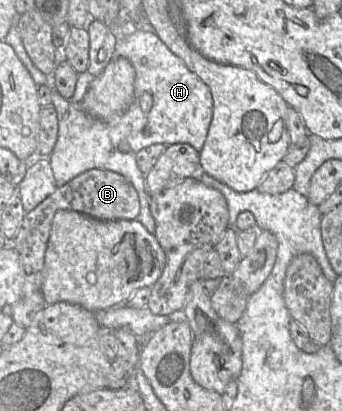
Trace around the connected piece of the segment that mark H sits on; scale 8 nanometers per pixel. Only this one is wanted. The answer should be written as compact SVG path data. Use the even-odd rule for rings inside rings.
M131 29L128 31L128 33L121 35L120 37L117 36L117 43L116 43L116 47L115 47L115 56L124 57L124 58L128 59L134 67L135 86L134 86L134 99L133 99L132 103L118 117L112 117L107 121L104 121L104 120L95 119L95 118L87 115L82 110L82 108L79 106L79 103L74 103L70 99L66 99L66 98L62 97L56 89L51 90L52 103L56 109L57 117L58 117L58 138L57 138L57 141L56 141L56 144L55 144L55 147L54 147L52 153L48 157L48 160L51 164L51 168L53 171L53 175L54 175L55 183L56 183L57 187L63 186L64 184L68 183L70 180L72 180L76 176L78 176L81 173L83 173L87 170L90 170L90 169L109 170L109 171L119 173L122 176L124 176L125 178L127 178L132 183L132 185L136 189L138 196L139 196L140 213L137 217L137 220L139 222L141 222L151 234L154 234L155 233L155 220L150 212L150 207L149 207L150 195L147 191L145 175L142 173L142 171L140 170L140 168L137 165L136 154L141 149L146 148L153 144L164 144L164 145L168 146L168 145L176 144L176 143L189 144L193 148L195 148L198 152L200 152L205 143L205 140L206 140L206 137L208 134L208 130L209 130L209 126L210 126L212 116L213 116L213 98L212 98L209 87L195 73L193 73L192 71L190 71L187 68L187 66L184 64L184 62L165 45L165 43L156 35L155 32L144 31L144 30L140 30L140 29ZM145 92L150 93L153 97L153 105L152 105L151 110L148 113L144 113L140 107L140 98L141 98L142 94Z

